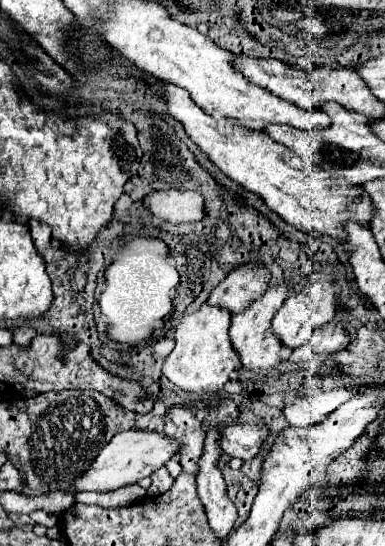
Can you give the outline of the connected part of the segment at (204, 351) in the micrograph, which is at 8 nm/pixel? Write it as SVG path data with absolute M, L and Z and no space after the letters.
M207 302L197 312L185 314L175 330L177 344L163 362L163 374L169 378L169 382L179 390L193 394L219 394L229 380L229 372L241 364L229 342L229 326L231 312L221 306L209 306Z

